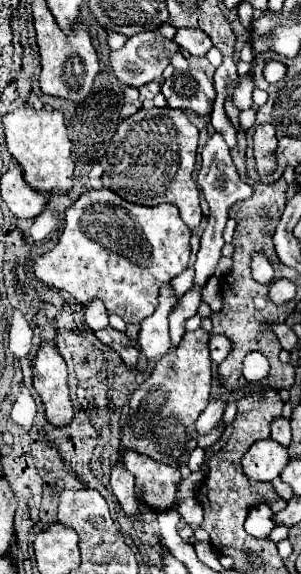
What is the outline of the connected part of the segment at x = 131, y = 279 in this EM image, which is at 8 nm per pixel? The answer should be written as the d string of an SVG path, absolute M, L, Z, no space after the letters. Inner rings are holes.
M107 188L89 190L81 194L79 200L65 212L65 230L59 244L51 252L41 254L35 260L33 270L43 284L69 292L79 304L85 306L89 298L101 298L109 314L117 314L129 324L139 324L157 308L161 284L173 280L187 268L191 256L189 238L191 230L181 220L179 210L173 204L159 204L151 208L127 202Z

